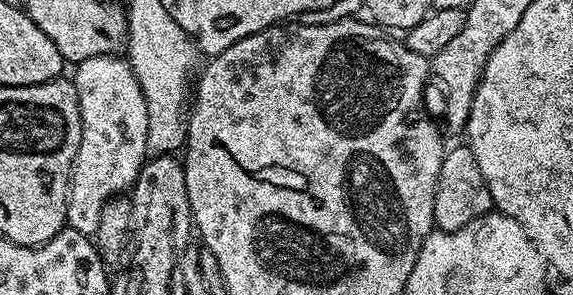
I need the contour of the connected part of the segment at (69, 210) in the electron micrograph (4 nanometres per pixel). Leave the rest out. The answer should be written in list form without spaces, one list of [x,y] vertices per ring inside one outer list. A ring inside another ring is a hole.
[[[117,54],[88,57],[73,68],[72,82],[78,94],[78,104],[82,110],[82,140],[78,146],[78,158],[70,170],[70,186],[66,197],[66,221],[69,227],[87,237],[93,236],[100,221],[100,209],[115,193],[129,192],[138,180],[144,158],[147,156],[146,133],[148,111],[144,105],[144,93],[132,73],[125,58],[117,59]]]

